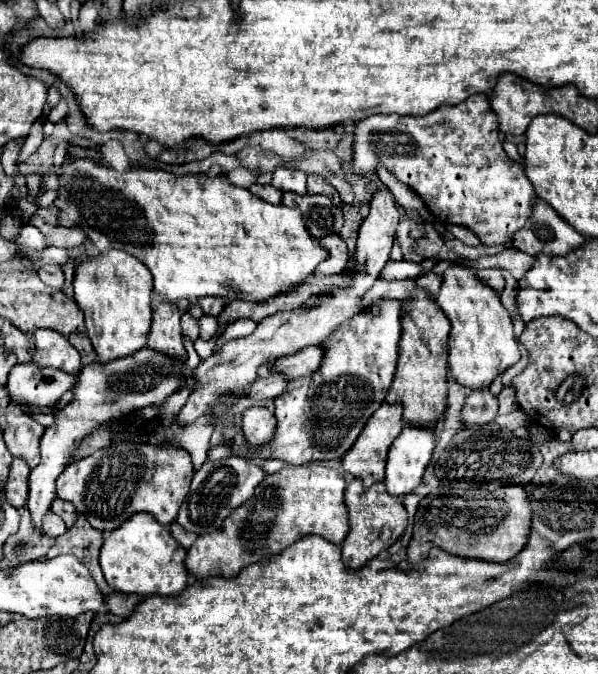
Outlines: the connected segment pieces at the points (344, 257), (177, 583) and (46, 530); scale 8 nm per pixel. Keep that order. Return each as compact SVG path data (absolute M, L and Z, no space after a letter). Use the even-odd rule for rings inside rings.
M325 235L321 239L321 245L325 245L329 249L329 257L327 257L327 261L323 261L317 267L315 277L327 277L327 275L341 273L349 261L349 249L347 249L345 241L339 235Z
M135 513L129 521L123 521L115 531L105 533L101 545L101 569L105 581L111 589L121 593L137 593L137 595L175 595L187 585L187 569L185 569L185 549L177 545L171 537L169 527L157 525L149 515Z
M47 513L45 515L45 521L43 521L43 525L41 525L41 533L43 535L49 535L49 537L59 537L61 533L65 533L65 523L61 521L61 517L57 517L55 513Z

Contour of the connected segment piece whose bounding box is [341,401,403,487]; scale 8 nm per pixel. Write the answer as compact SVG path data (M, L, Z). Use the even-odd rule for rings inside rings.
M383 401L383 405L377 409L377 413L373 413L373 417L367 421L365 429L361 431L361 437L355 441L353 449L349 453L345 453L345 457L341 459L343 463L343 469L349 471L351 475L359 477L363 481L365 487L373 485L373 483L379 483L385 479L385 461L387 461L387 451L393 443L393 439L401 433L403 429L403 407L401 403L395 403L395 405L389 405Z

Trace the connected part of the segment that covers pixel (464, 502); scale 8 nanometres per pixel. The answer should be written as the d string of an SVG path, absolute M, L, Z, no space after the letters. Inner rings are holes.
M509 485L503 487L503 497L497 499L495 495L483 497L483 499L463 499L457 495L427 495L421 499L415 515L415 529L413 529L413 539L407 547L407 559L411 563L419 563L427 557L427 551L431 547L441 547L447 553L461 555L461 557L477 557L485 561L509 561L515 557L523 547L525 539L529 535L529 525L531 525L531 501L527 497L527 491L521 485Z

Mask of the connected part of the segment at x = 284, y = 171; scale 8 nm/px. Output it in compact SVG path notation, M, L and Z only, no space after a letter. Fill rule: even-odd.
M277 167L273 171L273 181L271 185L281 191L293 191L293 193L305 193L307 187L307 175L297 169L289 167Z

